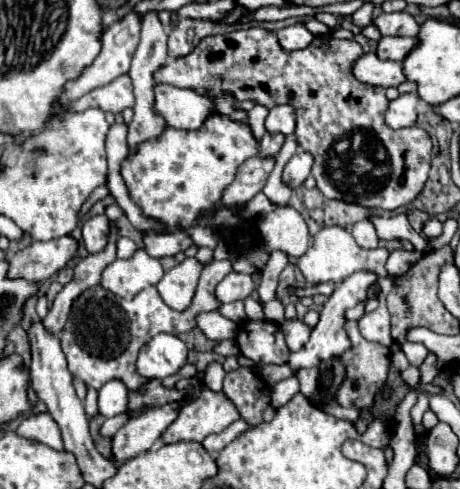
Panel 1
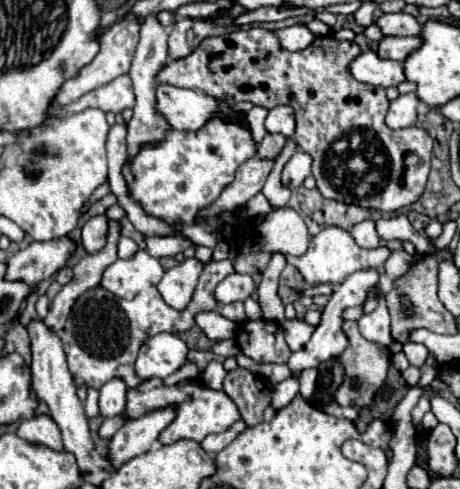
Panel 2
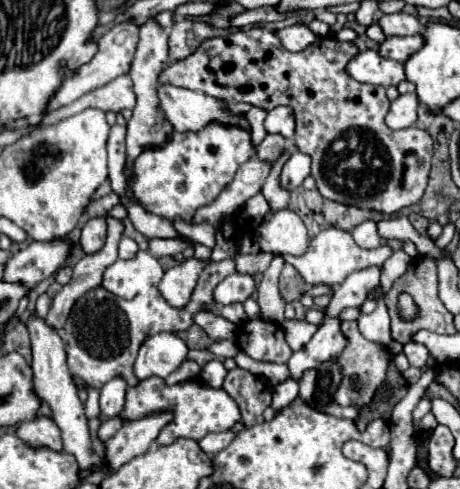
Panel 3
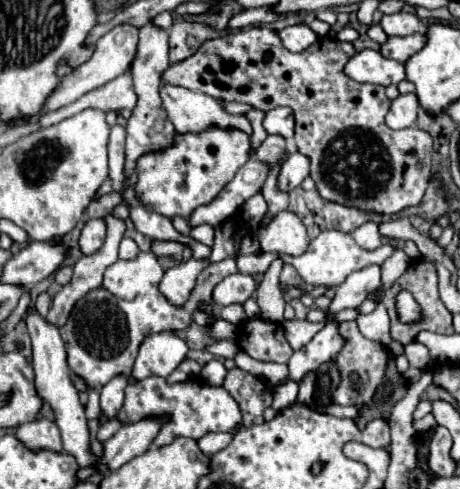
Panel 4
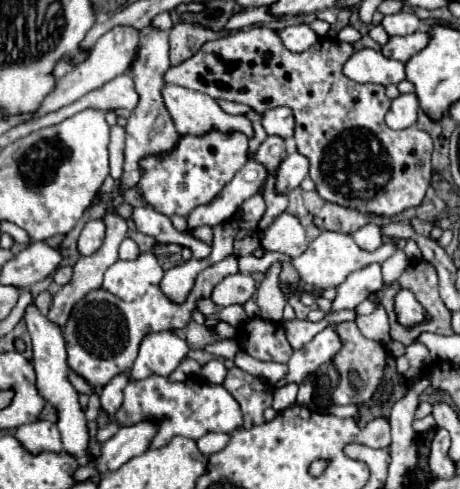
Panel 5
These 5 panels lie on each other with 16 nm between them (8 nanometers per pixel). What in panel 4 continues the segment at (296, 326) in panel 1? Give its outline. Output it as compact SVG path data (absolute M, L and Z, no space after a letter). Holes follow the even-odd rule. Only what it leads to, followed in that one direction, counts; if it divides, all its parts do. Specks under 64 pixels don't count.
M284 320L282 328L286 332L286 340L292 350L300 350L304 344L312 340L312 336L324 326L324 322L310 324L308 320Z

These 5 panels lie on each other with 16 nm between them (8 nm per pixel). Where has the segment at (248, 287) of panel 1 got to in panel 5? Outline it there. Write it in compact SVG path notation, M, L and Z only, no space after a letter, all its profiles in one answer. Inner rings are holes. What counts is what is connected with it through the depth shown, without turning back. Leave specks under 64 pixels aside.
M232 274L226 276L222 282L216 284L212 290L212 302L220 308L230 304L244 304L248 298L252 298L256 290L256 282L250 274Z

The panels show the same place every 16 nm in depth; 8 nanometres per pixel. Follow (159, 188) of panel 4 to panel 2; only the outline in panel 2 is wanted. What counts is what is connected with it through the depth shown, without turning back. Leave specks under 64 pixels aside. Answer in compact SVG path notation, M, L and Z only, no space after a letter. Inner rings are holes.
M216 98L220 112L224 114L222 118L216 116L212 120L208 120L208 124L204 124L204 128L196 130L196 132L180 132L170 128L162 140L158 142L148 142L140 146L140 152L132 158L128 158L122 166L122 174L124 180L128 184L130 196L136 204L142 206L142 210L148 216L156 216L160 220L164 220L166 224L170 224L174 228L172 236L146 236L146 252L154 258L162 258L162 256L176 256L178 252L184 252L190 246L190 238L184 236L182 232L176 230L176 222L180 224L196 224L198 220L198 212L208 208L212 202L218 200L220 192L234 180L234 172L236 168L246 162L248 158L258 154L258 144L252 138L250 126L246 124L246 112L232 112L232 100L228 98Z

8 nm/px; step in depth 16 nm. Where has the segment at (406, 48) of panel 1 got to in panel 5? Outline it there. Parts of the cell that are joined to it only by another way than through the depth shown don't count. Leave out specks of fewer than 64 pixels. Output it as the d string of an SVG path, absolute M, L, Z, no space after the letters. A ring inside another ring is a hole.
M416 32L412 36L390 36L390 40L382 46L382 54L386 58L398 60L398 62L408 62L420 48L428 44L428 34L426 32Z

